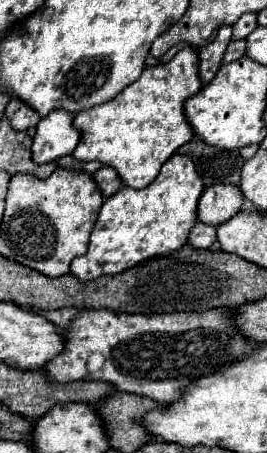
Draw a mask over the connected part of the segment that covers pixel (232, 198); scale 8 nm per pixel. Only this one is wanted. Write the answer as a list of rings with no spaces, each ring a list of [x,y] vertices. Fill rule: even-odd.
[[[211,185],[199,199],[199,221],[207,225],[221,225],[239,213],[243,195],[237,185]]]

